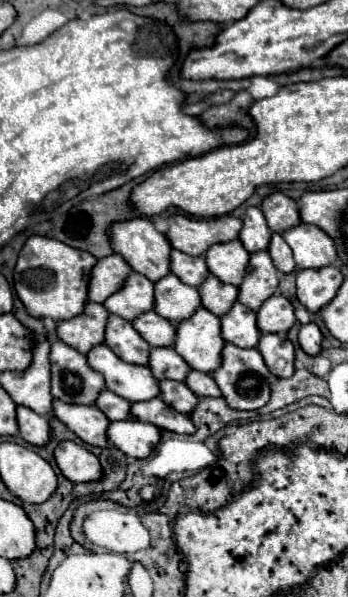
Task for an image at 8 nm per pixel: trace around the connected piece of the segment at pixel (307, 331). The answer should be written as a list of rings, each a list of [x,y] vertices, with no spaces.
[[[307,323],[301,327],[299,331],[299,343],[303,347],[303,351],[307,355],[319,355],[321,353],[321,343],[323,343],[323,335],[319,331],[319,327],[315,323]]]

